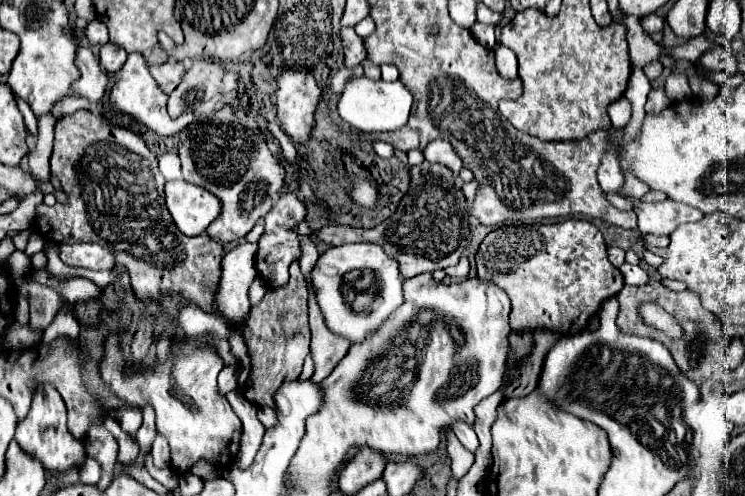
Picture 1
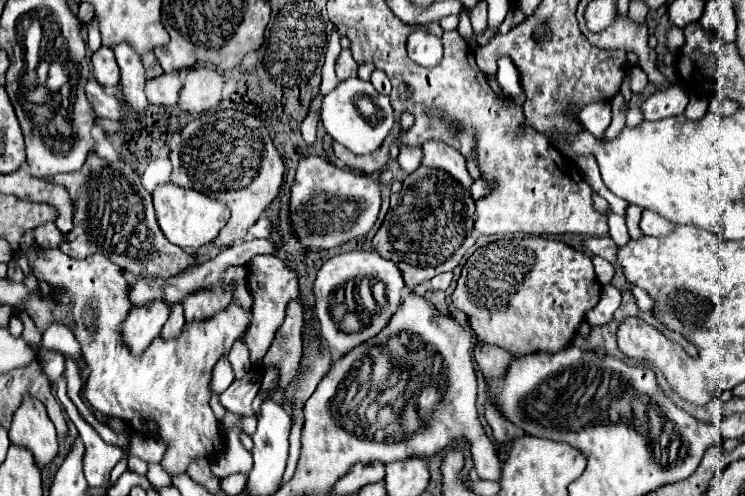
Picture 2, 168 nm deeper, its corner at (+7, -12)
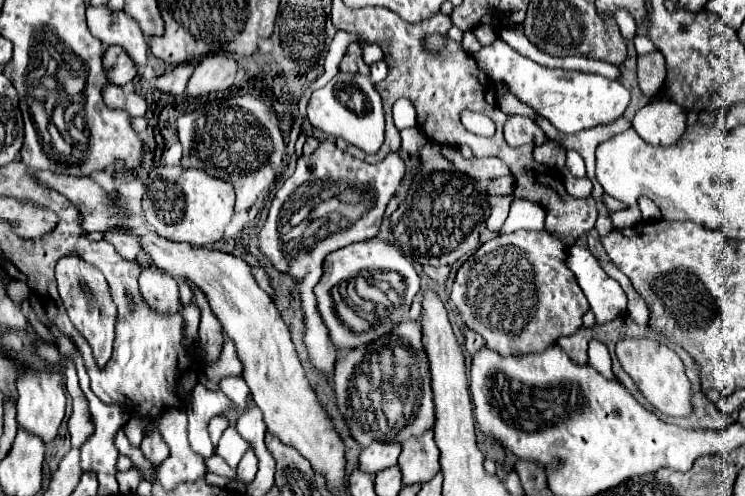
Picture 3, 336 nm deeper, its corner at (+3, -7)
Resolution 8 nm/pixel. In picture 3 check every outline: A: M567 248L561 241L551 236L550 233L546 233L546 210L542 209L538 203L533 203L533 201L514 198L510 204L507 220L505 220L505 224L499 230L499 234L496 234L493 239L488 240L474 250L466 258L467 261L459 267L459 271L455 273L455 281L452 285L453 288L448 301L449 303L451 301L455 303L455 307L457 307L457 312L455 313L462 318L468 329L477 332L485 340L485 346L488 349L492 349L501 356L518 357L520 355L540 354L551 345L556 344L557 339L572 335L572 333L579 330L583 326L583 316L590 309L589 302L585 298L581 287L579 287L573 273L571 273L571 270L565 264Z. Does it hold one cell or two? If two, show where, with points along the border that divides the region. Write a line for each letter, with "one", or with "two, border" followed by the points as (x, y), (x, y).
A: two, border (545, 232), (543, 230), (518, 229), (513, 232), (499, 234)

